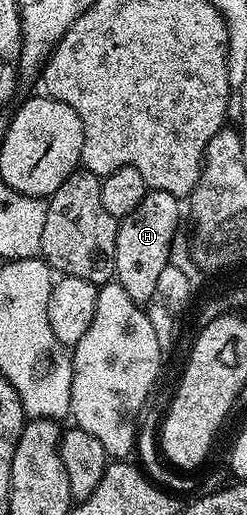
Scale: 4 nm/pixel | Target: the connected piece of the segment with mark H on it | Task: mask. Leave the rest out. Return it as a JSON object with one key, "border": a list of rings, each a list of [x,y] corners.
{"border":[[[161,189],[148,192],[130,215],[119,218],[114,239],[114,259],[116,276],[114,281],[121,285],[130,299],[145,303],[157,296],[158,277],[162,269],[169,265],[172,253],[172,240],[180,225],[181,198],[170,195]]]}

